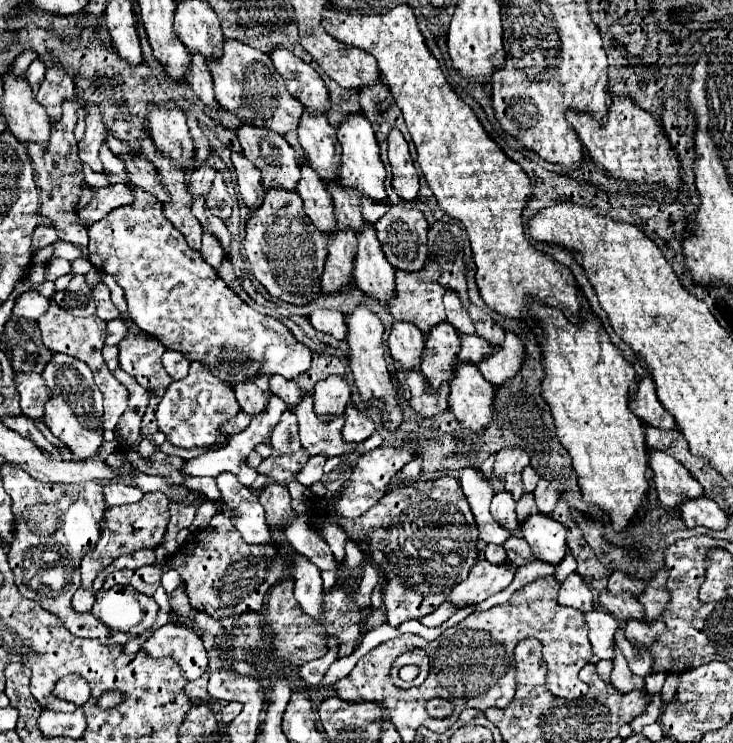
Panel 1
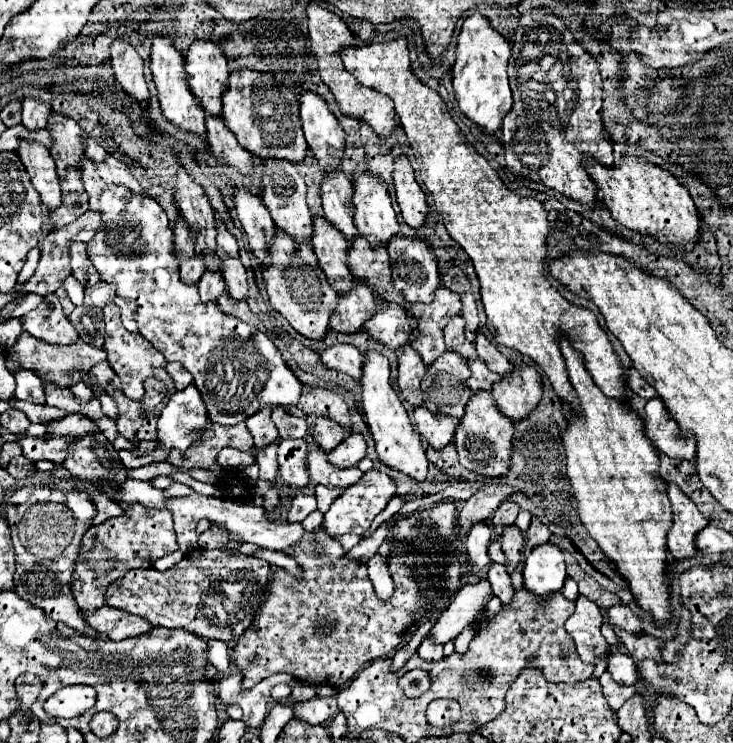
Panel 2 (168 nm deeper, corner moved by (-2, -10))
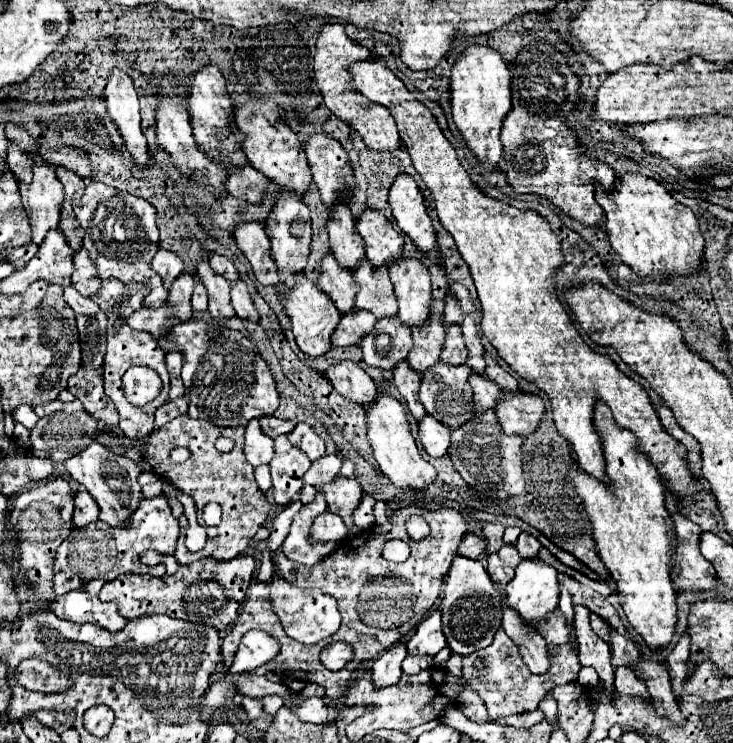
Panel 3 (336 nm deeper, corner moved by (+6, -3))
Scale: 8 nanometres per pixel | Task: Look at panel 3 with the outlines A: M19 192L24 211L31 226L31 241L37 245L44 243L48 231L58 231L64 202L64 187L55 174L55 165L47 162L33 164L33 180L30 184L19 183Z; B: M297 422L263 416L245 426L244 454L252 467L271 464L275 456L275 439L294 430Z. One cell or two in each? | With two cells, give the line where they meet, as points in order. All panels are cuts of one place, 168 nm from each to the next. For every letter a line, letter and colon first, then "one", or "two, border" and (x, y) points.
A: one
B: two, border (259, 419), (260, 429), (274, 439)

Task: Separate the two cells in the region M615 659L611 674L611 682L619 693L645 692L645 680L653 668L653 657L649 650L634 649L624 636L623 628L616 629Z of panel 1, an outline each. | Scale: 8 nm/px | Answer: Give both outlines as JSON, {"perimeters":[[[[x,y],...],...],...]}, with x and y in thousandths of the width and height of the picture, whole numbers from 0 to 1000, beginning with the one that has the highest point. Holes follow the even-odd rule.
{"perimeters":[[[[849,843],[840,847],[838,859],[839,869],[846,873],[846,878],[851,882],[862,906],[876,913],[888,906],[888,900],[891,899],[891,884],[887,884],[885,875],[876,873],[869,876],[869,873],[865,873],[859,863],[855,863],[854,856],[851,856]]],[[[839,872],[839,887],[834,907],[834,918],[844,933],[880,931],[880,915],[862,906],[846,873]]]]}

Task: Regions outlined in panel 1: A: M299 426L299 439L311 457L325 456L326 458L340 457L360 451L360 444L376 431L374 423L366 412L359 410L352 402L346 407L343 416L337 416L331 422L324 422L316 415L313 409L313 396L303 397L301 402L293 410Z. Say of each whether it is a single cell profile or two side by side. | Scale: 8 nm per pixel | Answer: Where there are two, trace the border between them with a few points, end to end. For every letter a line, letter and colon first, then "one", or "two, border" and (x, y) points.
A: two, border (343, 416), (341, 436), (346, 441), (350, 443), (355, 442), (359, 445)

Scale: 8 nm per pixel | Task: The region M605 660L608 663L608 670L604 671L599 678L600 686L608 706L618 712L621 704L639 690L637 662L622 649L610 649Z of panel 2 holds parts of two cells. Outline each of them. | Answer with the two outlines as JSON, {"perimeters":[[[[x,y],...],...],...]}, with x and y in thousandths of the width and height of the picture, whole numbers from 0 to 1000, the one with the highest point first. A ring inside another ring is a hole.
{"perimeters":[[[[832,873],[829,882],[825,883],[825,888],[829,892],[829,904],[840,919],[851,923],[870,922],[873,919],[868,898],[869,891],[854,876]]],[[[829,902],[821,906],[817,915],[824,938],[828,941],[829,950],[840,958],[846,956],[846,950],[853,946],[853,942],[857,942],[858,938],[866,935],[866,933],[872,929],[870,922],[851,923],[850,921],[840,919],[840,917],[835,914],[835,910],[831,907]]]]}

